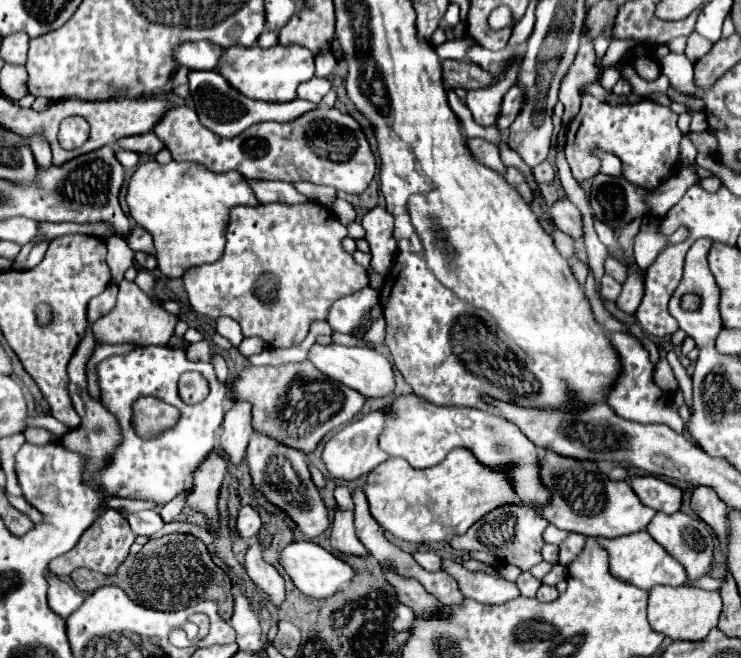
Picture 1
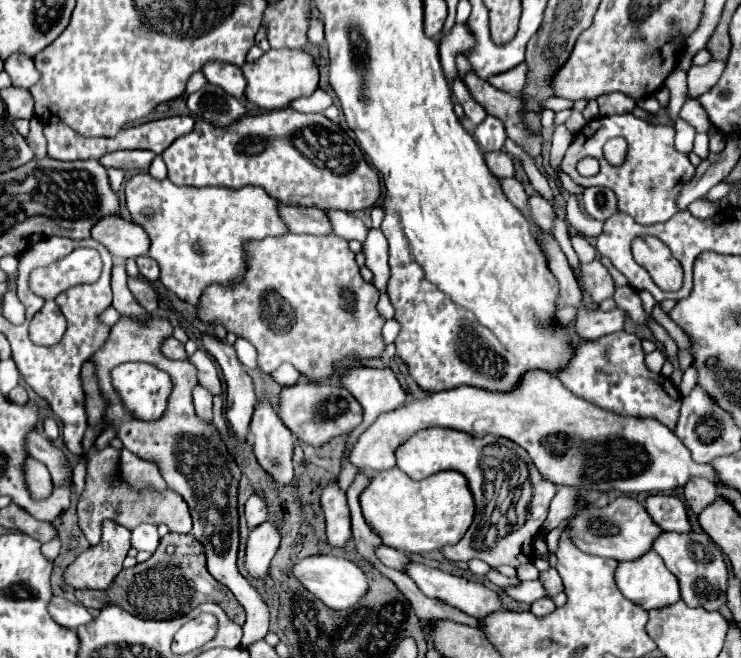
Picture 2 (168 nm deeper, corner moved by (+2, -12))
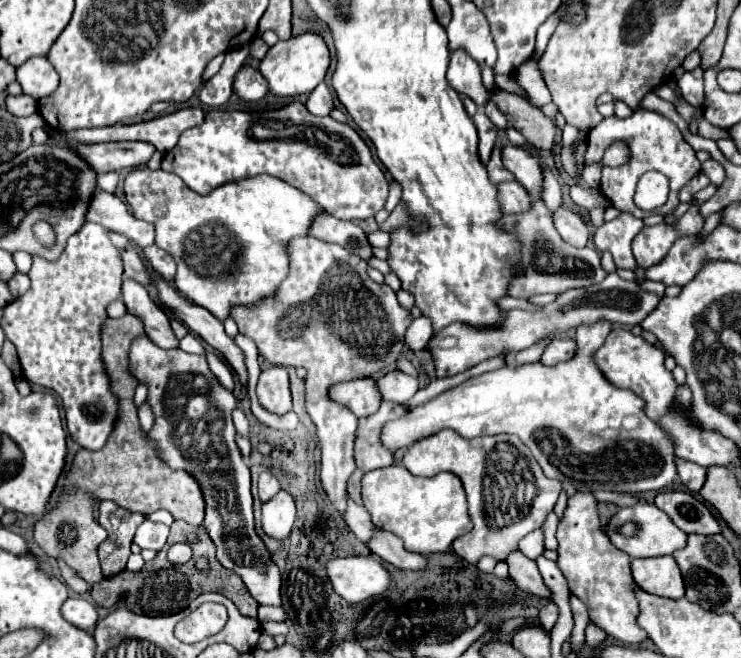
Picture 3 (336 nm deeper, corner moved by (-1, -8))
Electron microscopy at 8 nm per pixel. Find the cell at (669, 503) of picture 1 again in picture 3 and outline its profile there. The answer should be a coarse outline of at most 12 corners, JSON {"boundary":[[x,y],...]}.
{"boundary":[[659,492],[655,506],[691,534],[717,534],[719,522],[689,492]]}

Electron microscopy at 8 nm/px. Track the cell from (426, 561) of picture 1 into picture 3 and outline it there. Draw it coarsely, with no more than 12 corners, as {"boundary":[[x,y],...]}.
{"boundary":[[347,502],[345,522],[367,544],[377,534],[369,512]]}

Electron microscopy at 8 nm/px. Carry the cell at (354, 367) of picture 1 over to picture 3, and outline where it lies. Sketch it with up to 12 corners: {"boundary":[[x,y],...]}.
{"boundary":[[399,370],[377,378],[381,400],[403,404],[419,390]]}

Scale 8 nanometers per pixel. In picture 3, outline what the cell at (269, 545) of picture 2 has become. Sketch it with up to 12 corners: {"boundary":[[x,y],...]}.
{"boundary":[[283,490],[261,510],[263,532],[289,538],[295,502]]}

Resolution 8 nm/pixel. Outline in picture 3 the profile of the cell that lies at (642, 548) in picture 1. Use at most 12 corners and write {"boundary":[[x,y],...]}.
{"boundary":[[671,556],[631,560],[635,584],[655,596],[683,598]]}

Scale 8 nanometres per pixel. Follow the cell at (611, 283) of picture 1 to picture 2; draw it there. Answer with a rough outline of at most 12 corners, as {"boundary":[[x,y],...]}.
{"boundary":[[596,258],[580,264],[580,288],[596,304],[614,294],[612,276]]}

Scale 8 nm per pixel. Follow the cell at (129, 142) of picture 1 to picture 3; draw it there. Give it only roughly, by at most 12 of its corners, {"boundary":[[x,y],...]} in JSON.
{"boundary":[[147,142],[91,144],[77,150],[99,174],[145,166]]}

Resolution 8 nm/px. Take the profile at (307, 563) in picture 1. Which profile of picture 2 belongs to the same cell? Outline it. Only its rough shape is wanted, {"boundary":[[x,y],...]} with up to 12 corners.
{"boundary":[[310,556],[294,576],[334,610],[368,592],[360,566],[336,556]]}

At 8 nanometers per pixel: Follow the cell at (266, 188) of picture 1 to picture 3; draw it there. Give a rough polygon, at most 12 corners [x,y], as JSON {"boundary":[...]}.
{"boundary":[[325,212],[313,220],[309,234],[371,256],[371,244],[357,224]]}

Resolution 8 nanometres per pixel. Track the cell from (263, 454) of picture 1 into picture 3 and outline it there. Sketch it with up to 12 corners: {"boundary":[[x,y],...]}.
{"boundary":[[281,366],[261,372],[259,404],[277,416],[291,410],[289,376]]}

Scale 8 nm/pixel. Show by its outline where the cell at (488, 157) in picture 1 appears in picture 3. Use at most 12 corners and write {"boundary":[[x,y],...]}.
{"boundary":[[503,148],[505,168],[539,200],[539,160],[525,148]]}

